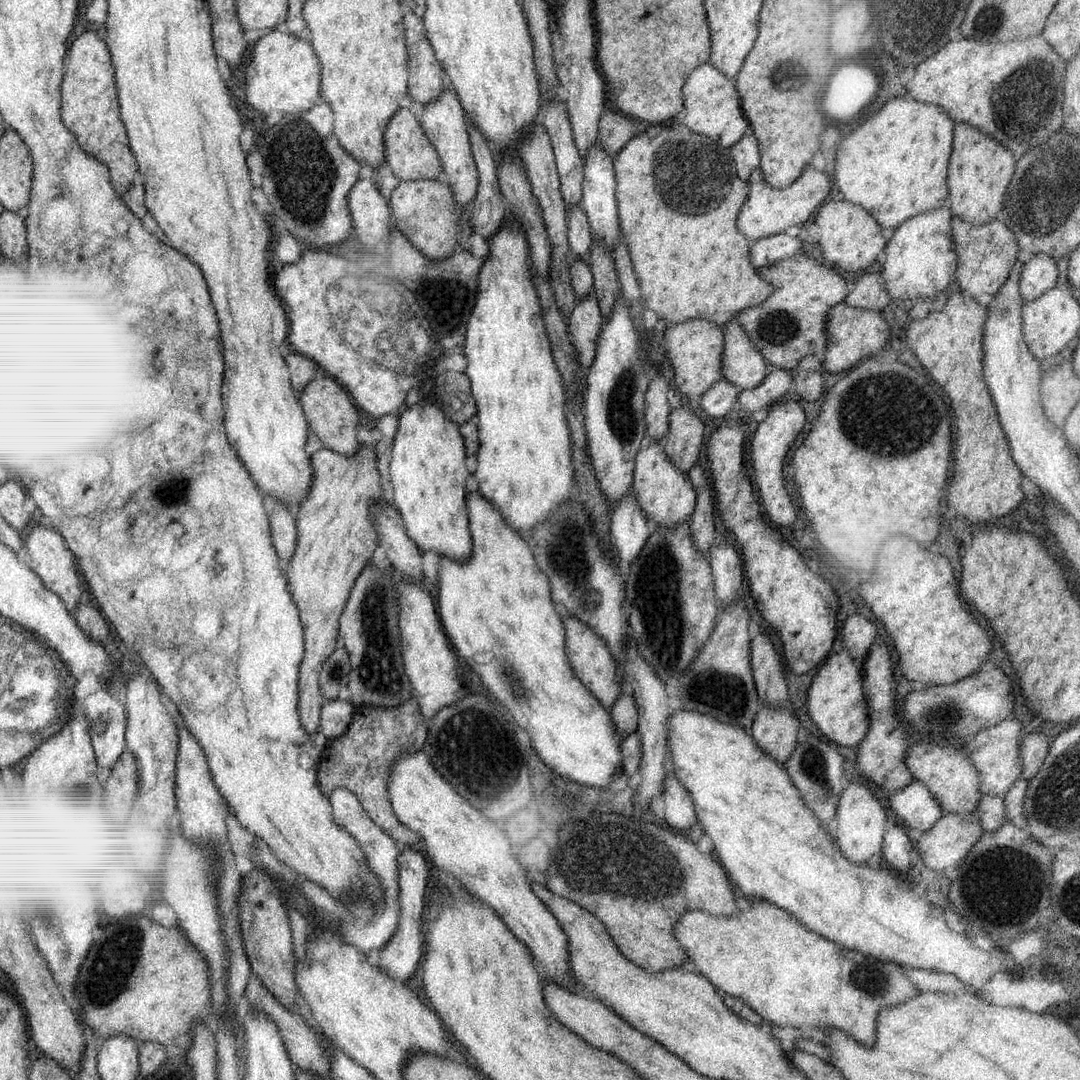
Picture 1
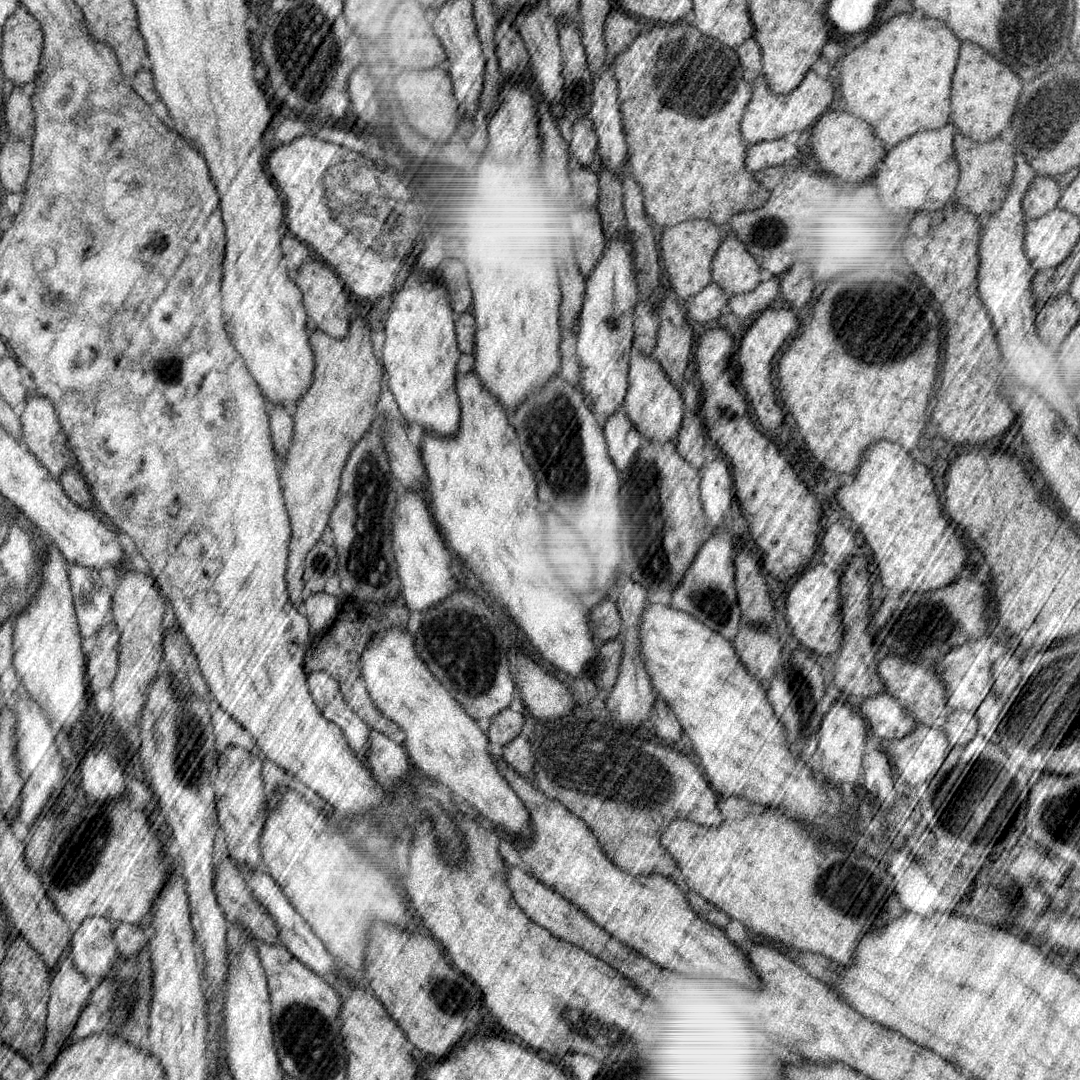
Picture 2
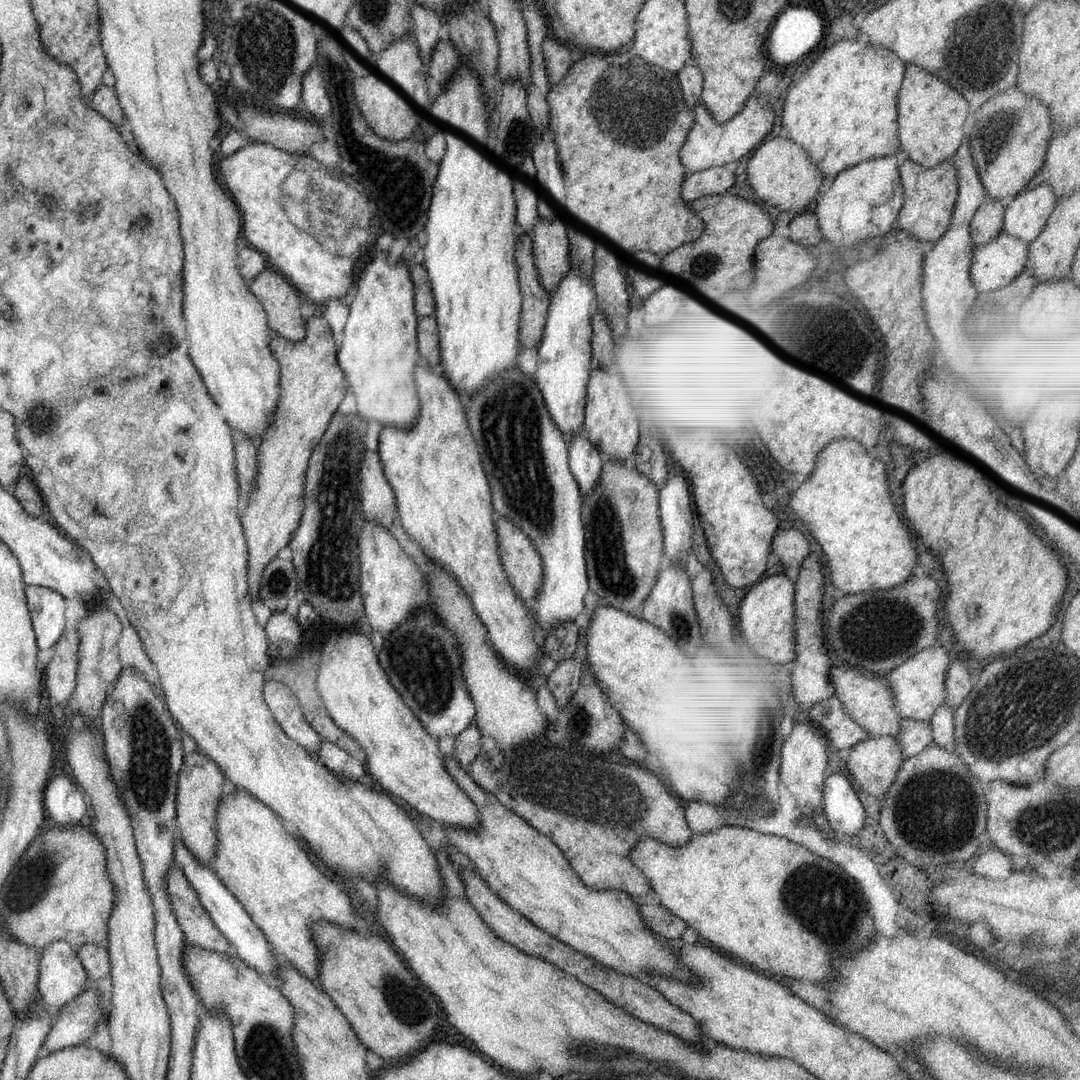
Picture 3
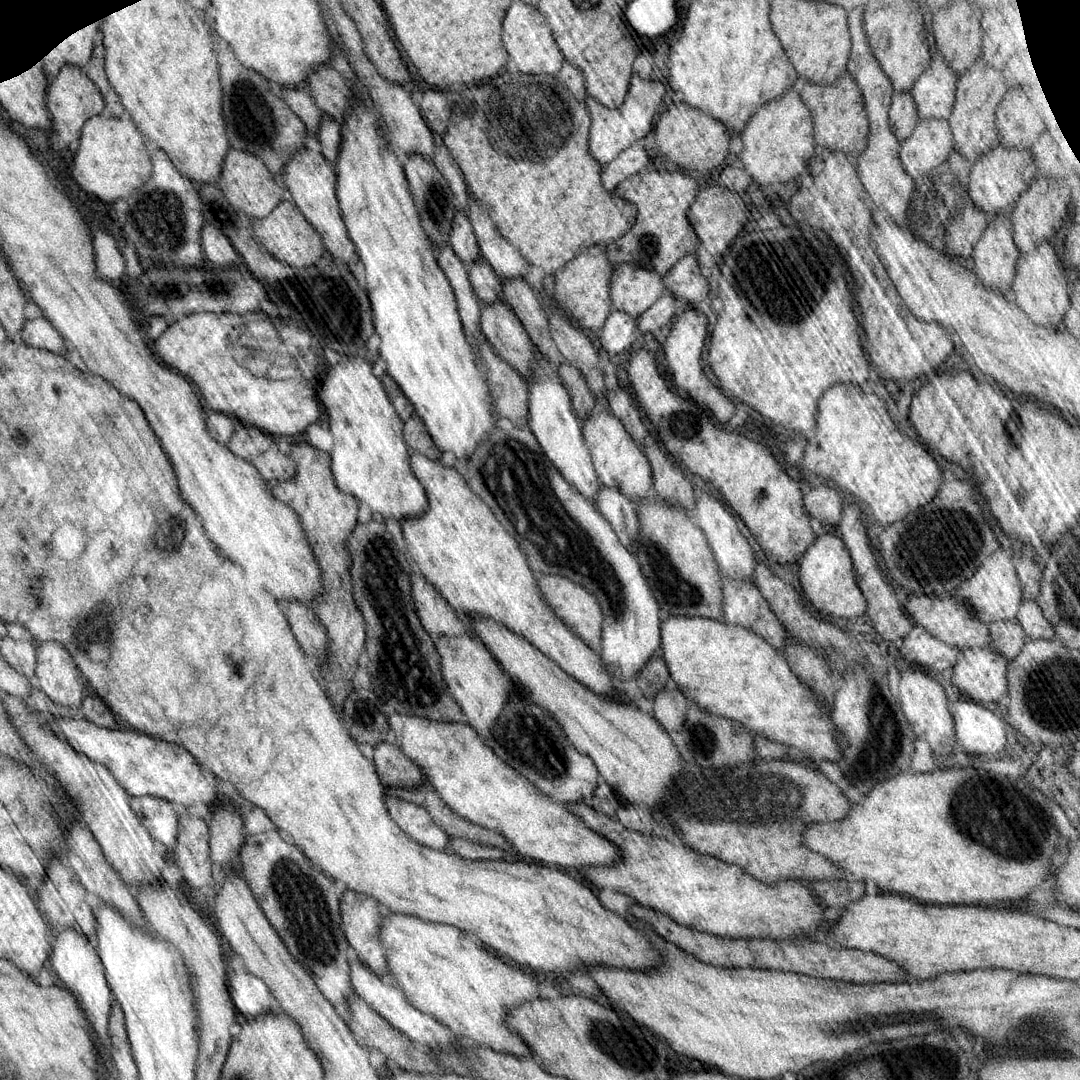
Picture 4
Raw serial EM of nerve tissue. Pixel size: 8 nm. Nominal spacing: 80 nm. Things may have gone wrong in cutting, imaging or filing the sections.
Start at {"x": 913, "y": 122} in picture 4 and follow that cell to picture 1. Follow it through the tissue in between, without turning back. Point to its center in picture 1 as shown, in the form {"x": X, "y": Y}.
{"x": 1039, "y": 274}

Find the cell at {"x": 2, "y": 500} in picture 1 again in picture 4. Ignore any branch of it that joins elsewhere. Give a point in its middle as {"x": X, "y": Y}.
{"x": 21, "y": 655}

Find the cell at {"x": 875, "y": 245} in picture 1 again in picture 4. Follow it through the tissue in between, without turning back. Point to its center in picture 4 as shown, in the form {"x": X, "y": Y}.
{"x": 686, "y": 137}

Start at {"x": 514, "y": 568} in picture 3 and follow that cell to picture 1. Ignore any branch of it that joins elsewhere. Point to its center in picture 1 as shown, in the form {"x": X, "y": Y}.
{"x": 594, "y": 666}

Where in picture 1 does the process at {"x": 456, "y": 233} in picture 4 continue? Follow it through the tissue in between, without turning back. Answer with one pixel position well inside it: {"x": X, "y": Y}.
{"x": 579, "y": 237}

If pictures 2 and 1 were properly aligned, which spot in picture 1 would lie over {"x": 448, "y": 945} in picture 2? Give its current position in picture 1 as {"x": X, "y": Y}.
{"x": 479, "y": 1053}

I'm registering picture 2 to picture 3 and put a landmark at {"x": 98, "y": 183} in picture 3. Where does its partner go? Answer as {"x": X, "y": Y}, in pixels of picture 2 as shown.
{"x": 142, "y": 170}

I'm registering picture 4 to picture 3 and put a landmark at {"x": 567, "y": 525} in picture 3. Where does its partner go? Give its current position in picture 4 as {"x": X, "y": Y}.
{"x": 612, "y": 560}

